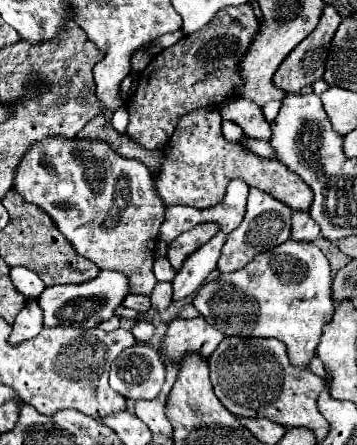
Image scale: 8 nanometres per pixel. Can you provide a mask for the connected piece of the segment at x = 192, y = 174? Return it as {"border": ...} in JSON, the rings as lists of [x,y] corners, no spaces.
{"border":[[[195,109],[183,115],[161,153],[161,171],[153,175],[153,181],[165,207],[187,205],[195,209],[209,209],[223,199],[227,185],[233,179],[243,179],[249,187],[269,193],[291,209],[309,211],[309,201],[313,201],[311,189],[299,177],[293,177],[293,173],[289,173],[289,169],[285,169],[277,159],[263,159],[239,143],[227,141],[221,135],[221,115],[217,109]]]}

